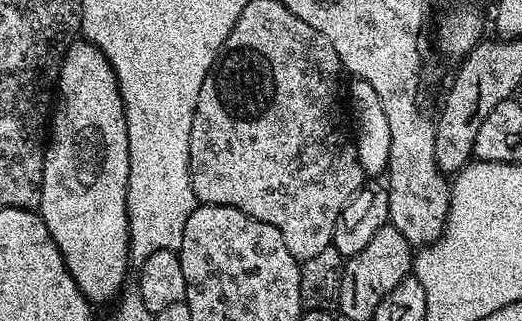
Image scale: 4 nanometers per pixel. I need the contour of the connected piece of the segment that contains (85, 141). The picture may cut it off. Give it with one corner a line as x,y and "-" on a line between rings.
75,40
71,43
63,56
61,71
57,77
57,84
55,87
55,109
51,114
51,129
47,134
45,167
43,168
43,188
41,189
41,204
39,207
41,219
47,224
51,236
55,240
55,244
59,248
63,260
67,264
67,272
71,272
71,276
75,280
79,292
83,292
83,296
90,304
109,301
112,303
115,296
122,293
123,287
126,285
126,283
124,284
125,280
123,276
128,272
129,266
131,267
131,259
129,257
129,221
127,220
127,180
129,179
127,120
123,116
123,96
119,92
119,84
116,80
117,77
111,68
111,64
107,60
107,56
103,56
103,52
99,47
80,44

